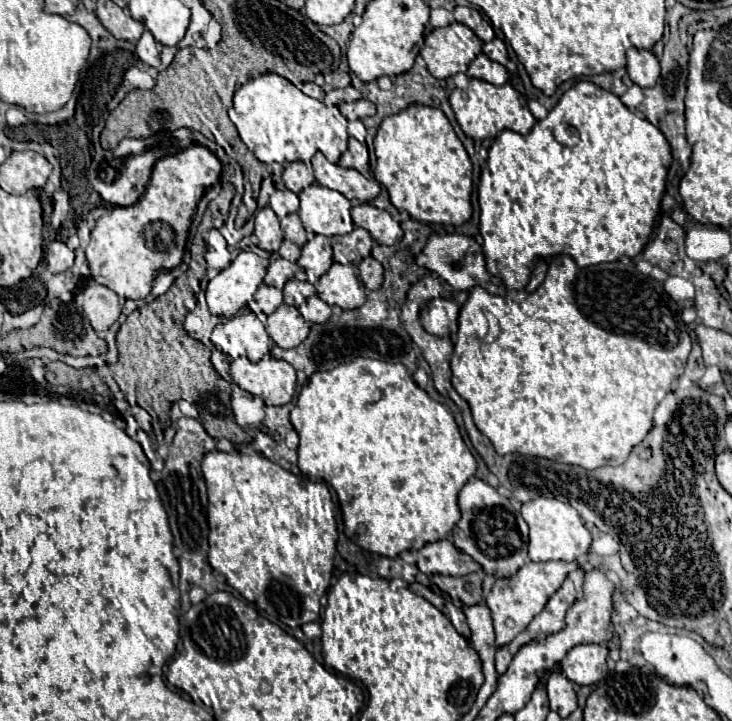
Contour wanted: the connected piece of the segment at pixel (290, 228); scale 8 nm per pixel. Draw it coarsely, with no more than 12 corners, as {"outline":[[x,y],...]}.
{"outline":[[297,214],[281,220],[285,238],[303,246],[307,242]]}

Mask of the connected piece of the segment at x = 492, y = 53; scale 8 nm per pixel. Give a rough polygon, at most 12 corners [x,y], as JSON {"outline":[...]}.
{"outline":[[498,38],[483,46],[483,54],[499,64],[509,62],[507,46]]}

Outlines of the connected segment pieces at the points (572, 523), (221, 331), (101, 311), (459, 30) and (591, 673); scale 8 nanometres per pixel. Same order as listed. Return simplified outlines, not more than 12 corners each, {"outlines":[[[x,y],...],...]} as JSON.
{"outlines":[[[571,504],[521,506],[533,562],[581,560],[591,532]],[[253,312],[217,324],[211,342],[227,356],[251,362],[273,340]],[[90,278],[75,296],[95,332],[121,314],[119,298]],[[465,24],[435,28],[423,60],[435,78],[467,72],[483,42]],[[579,644],[561,660],[563,674],[581,686],[615,670],[603,644]]]}

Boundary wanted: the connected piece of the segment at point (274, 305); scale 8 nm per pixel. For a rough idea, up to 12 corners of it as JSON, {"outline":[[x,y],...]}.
{"outline":[[261,284],[255,302],[265,314],[283,304],[279,288]]}

